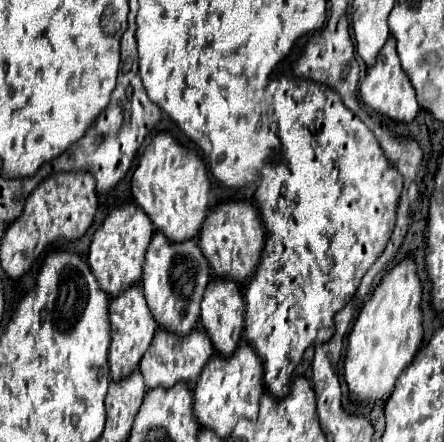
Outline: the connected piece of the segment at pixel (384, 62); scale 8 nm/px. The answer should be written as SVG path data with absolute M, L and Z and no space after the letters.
M389 38L387 44L383 46L377 64L369 68L363 84L361 84L361 100L373 108L377 114L391 118L393 122L401 122L401 124L409 124L413 122L413 118L419 112L419 104L415 100L415 88L411 84L411 80L407 78L407 74L403 72L401 64L399 64L399 56L397 56L397 48L395 48L395 40Z

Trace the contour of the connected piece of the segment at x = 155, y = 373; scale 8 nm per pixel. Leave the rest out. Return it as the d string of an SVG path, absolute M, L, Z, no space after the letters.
M159 328L151 342L151 348L141 358L139 370L143 372L147 390L157 388L157 386L171 388L177 382L195 382L211 356L213 356L213 344L201 328L195 328L195 332L191 332L187 336L175 336L171 332L163 332L163 328Z

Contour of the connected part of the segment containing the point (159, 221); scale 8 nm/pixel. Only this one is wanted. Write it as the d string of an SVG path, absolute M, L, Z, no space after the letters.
M161 132L145 148L137 170L131 178L135 202L149 216L153 226L167 236L167 240L185 242L199 236L201 224L209 210L209 178L201 156L175 142L171 134Z

